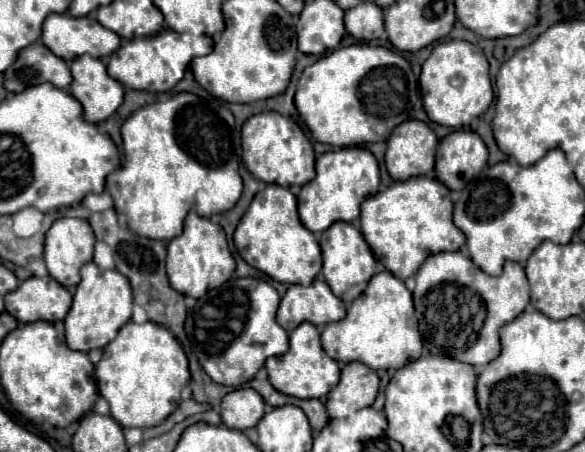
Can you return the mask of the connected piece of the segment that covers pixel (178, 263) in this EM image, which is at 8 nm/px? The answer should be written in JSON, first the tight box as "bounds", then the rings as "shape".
{"bounds":[166,211,236,299],"shape":[[[194,211],[188,213],[184,221],[184,233],[178,235],[168,243],[168,255],[166,255],[166,273],[170,285],[180,291],[182,295],[190,295],[194,299],[202,297],[208,289],[220,287],[226,283],[236,269],[236,263],[230,255],[226,235],[220,225],[212,223],[210,219],[204,219],[196,215]]]}

